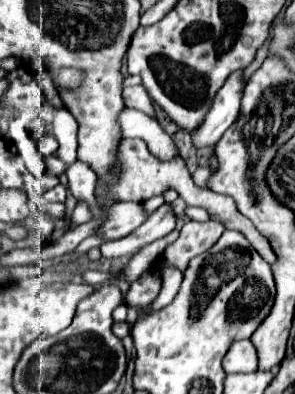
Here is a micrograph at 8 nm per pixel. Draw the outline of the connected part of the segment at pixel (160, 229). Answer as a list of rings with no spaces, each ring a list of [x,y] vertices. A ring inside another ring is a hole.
[[[162,204],[156,210],[156,214],[150,214],[148,220],[138,230],[134,230],[130,236],[114,240],[114,242],[104,242],[100,246],[102,256],[130,254],[130,252],[140,250],[140,248],[144,248],[146,244],[150,244],[150,242],[154,242],[158,238],[164,238],[174,228],[176,228],[176,214],[174,214],[170,204]]]

